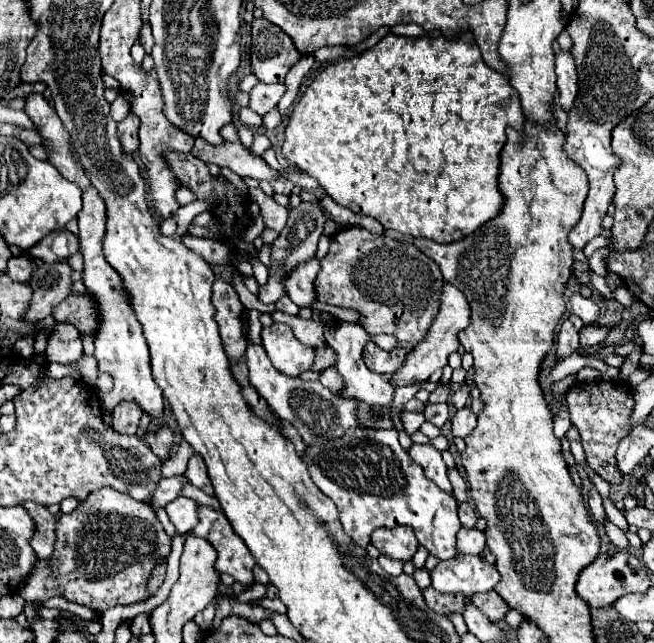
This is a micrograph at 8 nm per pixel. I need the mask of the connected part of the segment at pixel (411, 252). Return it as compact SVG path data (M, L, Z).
M345 227L331 237L331 247L329 253L321 259L321 271L317 275L315 285L317 285L317 299L321 303L357 309L361 313L361 323L369 335L387 333L397 339L397 345L391 351L385 351L375 343L367 343L363 351L363 361L371 371L391 373L401 367L407 351L413 349L415 343L419 343L427 333L427 329L431 327L439 311L439 297L445 281L439 271L439 265L427 255L423 255L423 251L419 251L413 243L395 241L391 237L379 237L363 227Z

